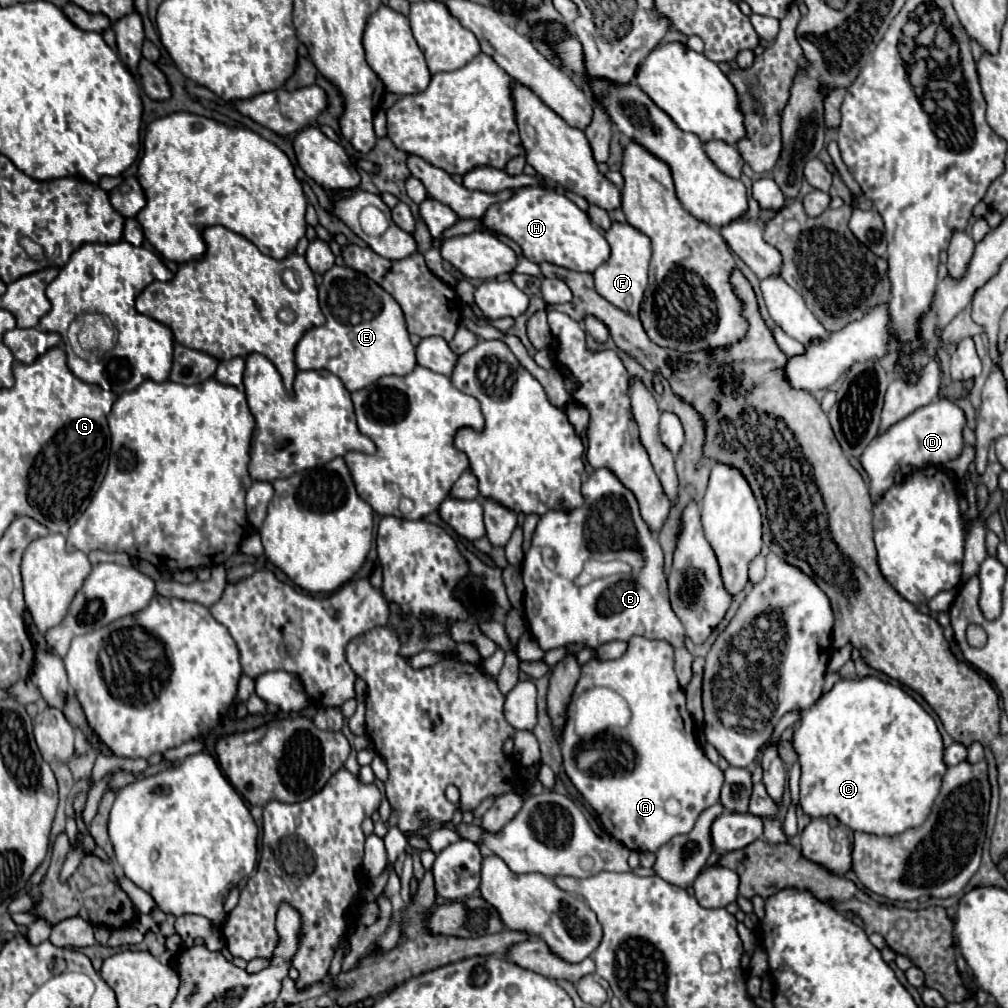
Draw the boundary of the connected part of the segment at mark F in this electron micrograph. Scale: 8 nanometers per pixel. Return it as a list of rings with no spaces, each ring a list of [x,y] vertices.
[[[612,221],[610,229],[600,229],[604,239],[610,245],[610,257],[594,271],[594,281],[598,293],[608,299],[612,305],[628,311],[630,315],[638,315],[644,291],[648,287],[648,263],[652,257],[652,247],[648,235],[632,227],[630,223]]]

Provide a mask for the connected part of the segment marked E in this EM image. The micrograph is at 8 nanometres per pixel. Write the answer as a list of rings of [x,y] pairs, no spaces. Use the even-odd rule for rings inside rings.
[[[334,265],[322,275],[322,285],[318,287],[318,299],[320,299],[320,309],[326,317],[326,323],[320,327],[308,329],[304,337],[298,341],[296,351],[294,351],[298,369],[302,371],[304,369],[326,369],[334,373],[348,391],[358,391],[374,383],[378,377],[408,375],[416,367],[414,345],[410,343],[400,305],[394,301],[390,293],[386,293],[378,283],[368,279],[364,273],[354,271],[346,265]]]

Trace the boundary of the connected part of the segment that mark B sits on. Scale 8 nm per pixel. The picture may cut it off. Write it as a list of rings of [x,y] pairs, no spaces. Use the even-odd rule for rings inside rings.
[[[608,469],[594,471],[584,483],[582,483],[582,495],[586,503],[580,509],[550,509],[544,513],[534,529],[530,549],[524,555],[522,561],[522,579],[526,587],[524,595],[524,611],[526,621],[532,631],[534,625],[534,637],[540,643],[544,651],[564,647],[568,643],[582,643],[592,649],[598,649],[604,643],[610,641],[628,641],[632,635],[642,635],[648,639],[666,639],[674,647],[684,647],[684,627],[678,621],[676,613],[672,611],[668,603],[668,587],[666,587],[666,575],[664,575],[664,555],[656,541],[656,537],[650,533],[646,521],[642,521],[638,503],[634,495],[616,479],[616,475]],[[540,547],[552,547],[556,553],[554,565],[548,567],[542,559]],[[586,561],[624,561],[628,567],[632,567],[632,575],[616,573],[610,577],[596,579],[588,585],[574,585],[574,579],[582,573]]]

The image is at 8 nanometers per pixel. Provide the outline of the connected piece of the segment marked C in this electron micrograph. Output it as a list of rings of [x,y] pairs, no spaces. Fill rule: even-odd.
[[[872,675],[840,679],[814,705],[802,709],[792,745],[802,767],[800,807],[804,813],[836,815],[850,829],[874,835],[896,835],[918,827],[928,817],[946,771],[944,745],[934,719],[906,691]]]

